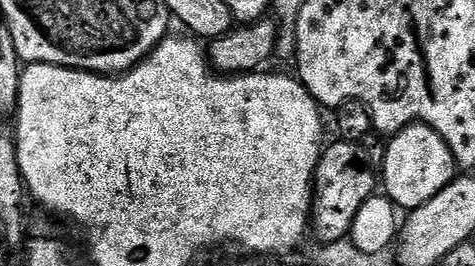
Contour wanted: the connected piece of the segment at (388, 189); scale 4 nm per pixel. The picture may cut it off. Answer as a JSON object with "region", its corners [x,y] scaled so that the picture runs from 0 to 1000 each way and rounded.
{"region":[[[865,466],[813,530],[815,575],[802,620],[802,707],[840,789],[884,782],[960,673],[962,620],[945,549],[901,466]]]}

